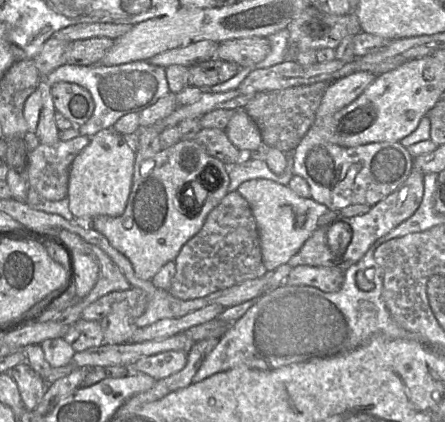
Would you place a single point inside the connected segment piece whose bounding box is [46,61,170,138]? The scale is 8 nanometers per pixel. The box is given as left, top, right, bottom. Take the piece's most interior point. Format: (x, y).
(119, 90)

